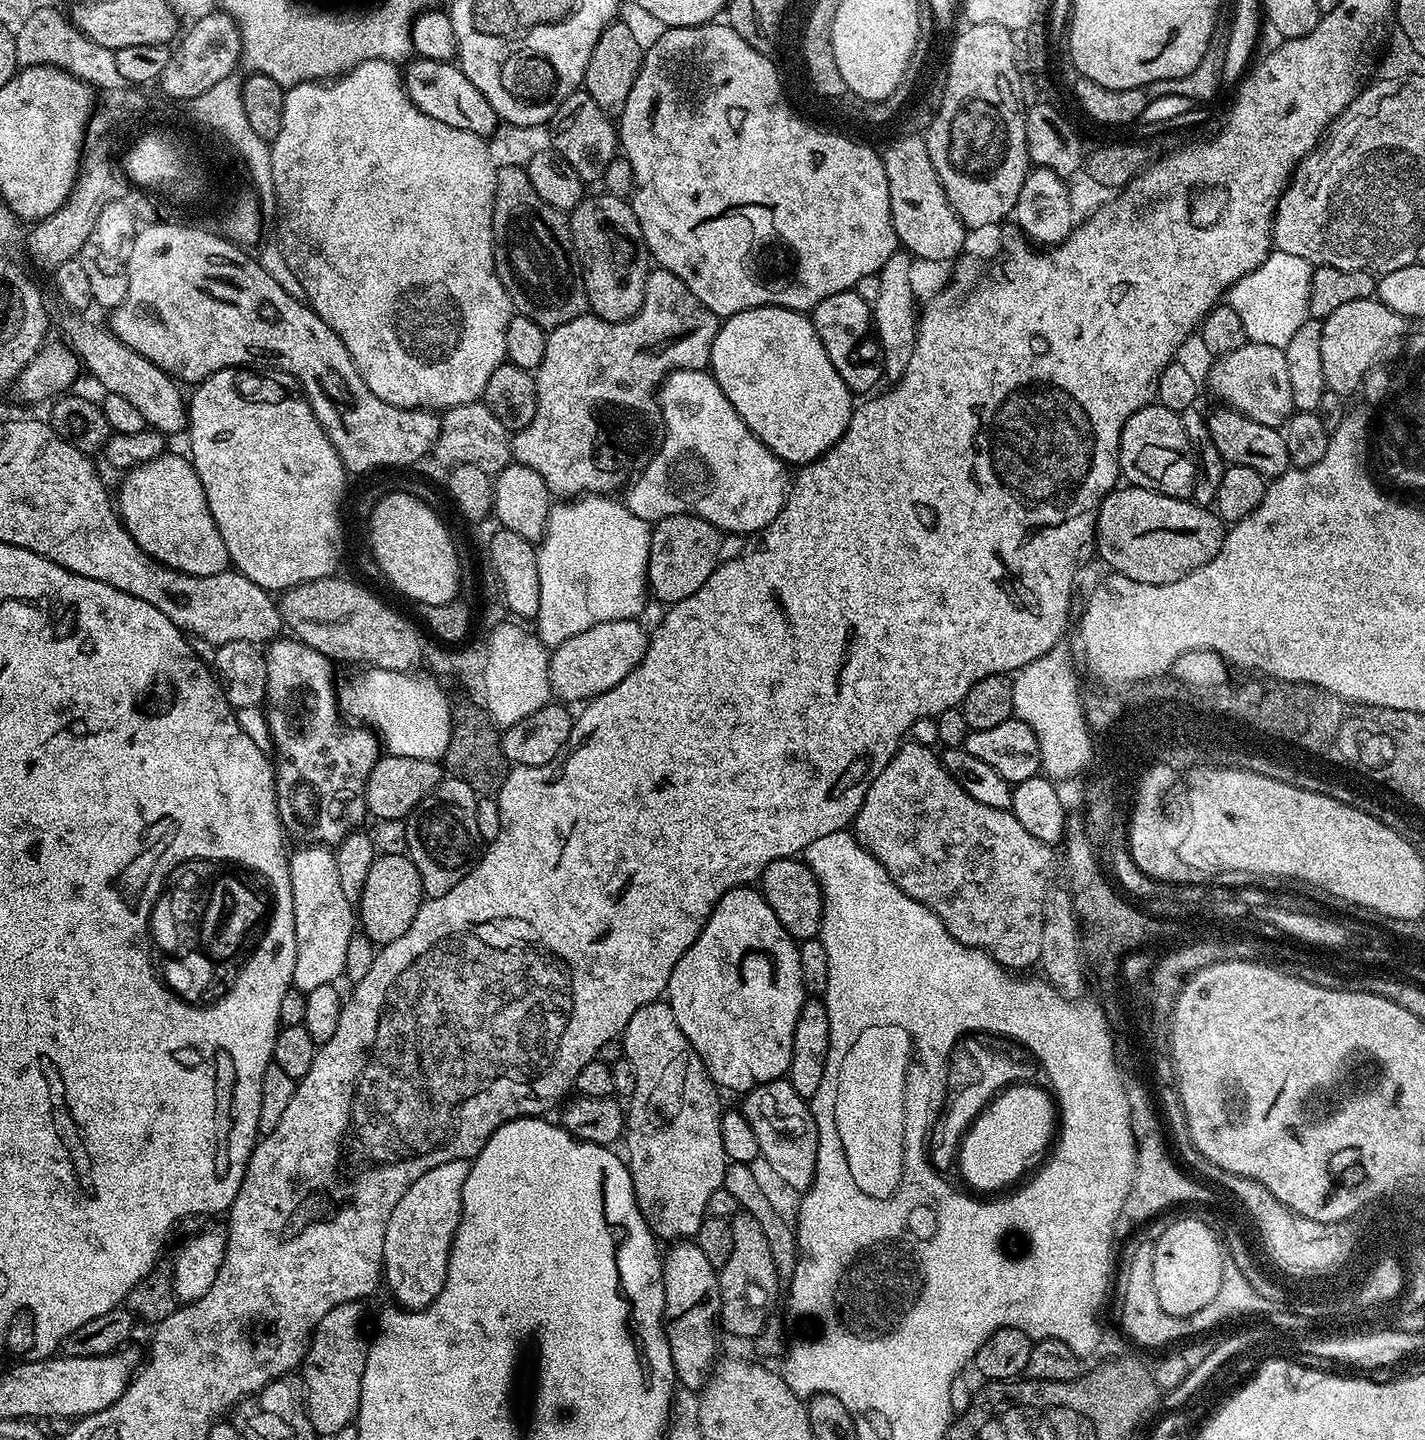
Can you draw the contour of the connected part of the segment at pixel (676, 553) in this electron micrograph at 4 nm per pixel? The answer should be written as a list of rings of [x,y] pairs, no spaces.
[[[690,514],[657,520],[651,531],[647,587],[653,597],[655,595],[671,606],[701,589],[702,583],[706,582],[721,559],[724,536],[712,523]]]

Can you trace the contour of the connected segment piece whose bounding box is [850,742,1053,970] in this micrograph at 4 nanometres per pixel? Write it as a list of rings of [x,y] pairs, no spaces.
[[[901,743],[894,758],[890,758],[886,770],[882,770],[882,774],[878,774],[878,778],[874,778],[870,790],[866,790],[862,806],[858,810],[856,819],[850,825],[850,831],[856,837],[856,841],[870,855],[878,858],[878,862],[882,862],[886,874],[890,874],[890,878],[895,884],[910,898],[922,902],[922,906],[929,908],[943,922],[946,930],[950,930],[950,934],[954,934],[954,938],[958,938],[958,942],[962,942],[968,948],[982,950],[987,956],[997,960],[1002,968],[1020,970],[1016,968],[1028,968],[1031,964],[1033,967],[1040,959],[1044,902],[1048,899],[1050,891],[1048,883],[1052,880],[1053,849],[1047,844],[1038,842],[1038,838],[1034,838],[1034,834],[1029,834],[1026,826],[1022,826],[1022,822],[1018,822],[1018,818],[1009,809],[982,806],[982,802],[974,802],[974,798],[970,798],[970,794],[966,794],[966,790],[962,790],[962,786],[958,786],[958,782],[954,782],[954,778],[945,770],[943,759],[937,753],[935,756],[932,751],[933,749],[927,744]]]

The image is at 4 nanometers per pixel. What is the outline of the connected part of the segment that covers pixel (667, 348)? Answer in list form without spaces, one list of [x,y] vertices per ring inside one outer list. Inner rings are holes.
[[[659,266],[653,267],[648,274],[648,285],[645,286],[645,300],[641,309],[633,317],[626,321],[604,321],[602,318],[585,314],[566,322],[562,326],[551,329],[547,333],[546,354],[542,358],[539,368],[535,369],[536,377],[536,397],[538,406],[534,410],[534,422],[526,426],[526,430],[515,433],[512,436],[512,459],[522,466],[530,466],[530,470],[535,470],[542,474],[542,482],[546,482],[549,493],[556,498],[577,498],[585,493],[616,494],[616,491],[623,489],[625,485],[633,479],[634,474],[642,471],[652,460],[652,455],[656,453],[661,442],[664,440],[664,419],[660,413],[660,402],[658,399],[658,389],[669,372],[682,370],[707,369],[712,359],[712,347],[714,338],[718,334],[722,320],[721,317],[713,314],[670,270]]]

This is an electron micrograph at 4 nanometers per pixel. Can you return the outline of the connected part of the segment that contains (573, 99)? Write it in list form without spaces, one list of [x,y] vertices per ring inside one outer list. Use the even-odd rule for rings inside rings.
[[[572,92],[570,98],[566,98],[566,102],[562,102],[562,106],[558,106],[558,110],[552,115],[551,128],[551,147],[558,154],[562,154],[562,158],[566,158],[566,162],[570,162],[574,170],[578,170],[578,174],[585,182],[598,179],[611,166],[612,159],[618,156],[617,125],[613,117],[607,116],[602,106],[598,106],[598,102],[590,98],[588,92]]]

